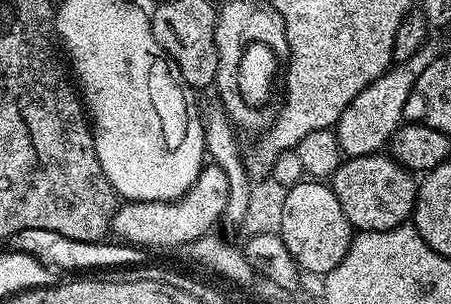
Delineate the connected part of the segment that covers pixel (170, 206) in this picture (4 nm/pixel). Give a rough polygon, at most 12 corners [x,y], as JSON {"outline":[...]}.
{"outline":[[207,162],[182,198],[123,202],[111,230],[181,247],[225,216],[228,177]]}

